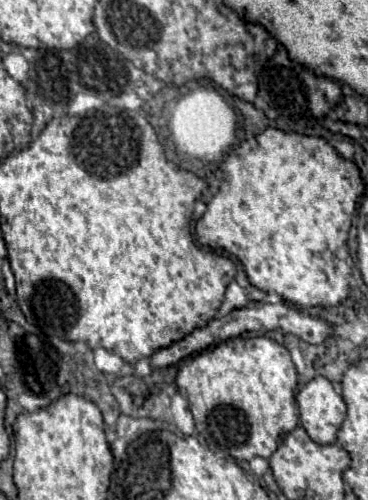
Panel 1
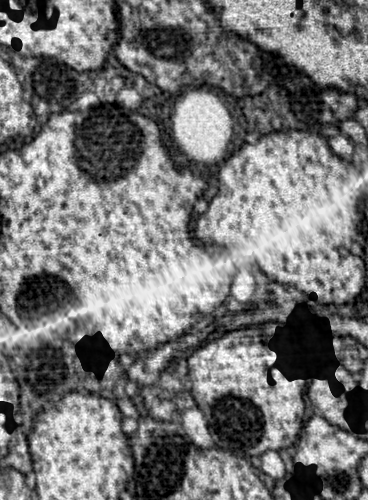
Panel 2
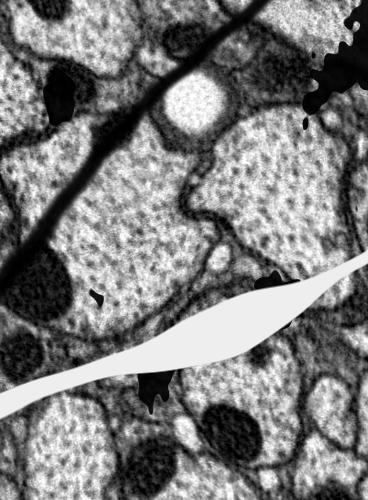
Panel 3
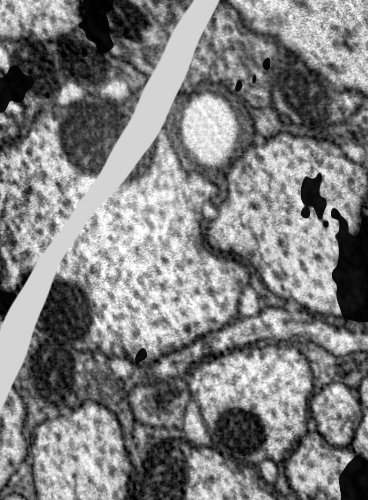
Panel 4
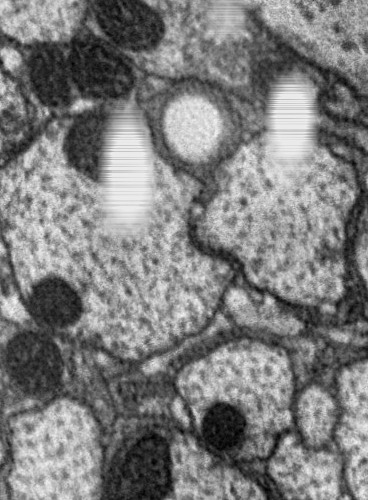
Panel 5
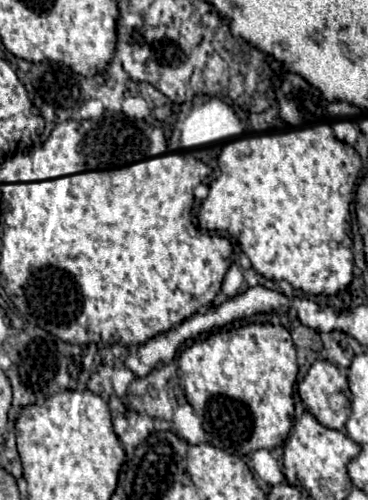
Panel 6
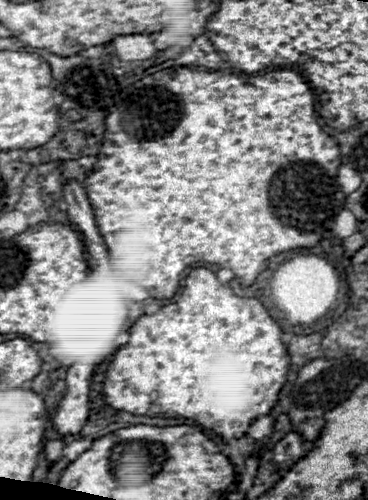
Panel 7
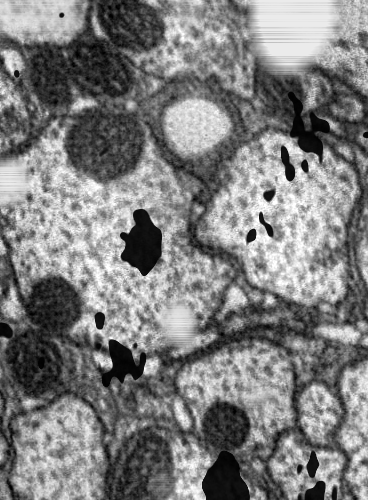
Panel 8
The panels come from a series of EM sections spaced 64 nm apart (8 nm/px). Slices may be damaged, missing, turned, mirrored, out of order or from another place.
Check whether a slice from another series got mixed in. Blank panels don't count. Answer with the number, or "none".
none

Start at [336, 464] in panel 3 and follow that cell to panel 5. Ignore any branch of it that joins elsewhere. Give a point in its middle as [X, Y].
[310, 481]

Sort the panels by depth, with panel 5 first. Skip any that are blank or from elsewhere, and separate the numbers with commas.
5, 8, 1, 4, 7, 6, 2, 3

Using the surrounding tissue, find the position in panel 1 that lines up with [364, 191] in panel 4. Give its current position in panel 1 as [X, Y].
[358, 188]

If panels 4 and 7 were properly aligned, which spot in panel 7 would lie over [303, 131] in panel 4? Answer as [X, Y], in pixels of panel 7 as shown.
[288, 378]

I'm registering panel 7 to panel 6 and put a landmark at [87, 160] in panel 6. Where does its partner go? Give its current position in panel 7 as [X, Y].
[297, 168]

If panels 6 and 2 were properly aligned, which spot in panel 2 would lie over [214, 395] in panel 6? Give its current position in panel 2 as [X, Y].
[221, 398]

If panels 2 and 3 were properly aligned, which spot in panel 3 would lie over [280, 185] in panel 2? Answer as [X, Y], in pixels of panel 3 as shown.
[271, 159]

